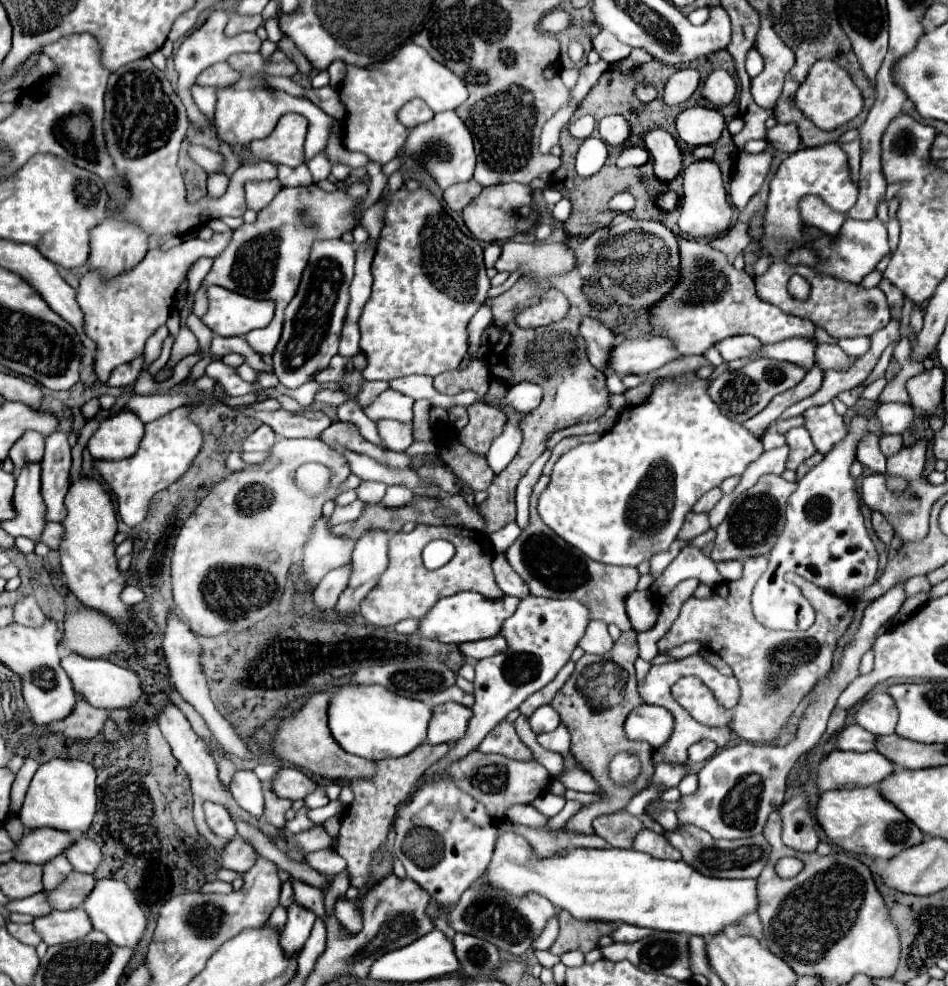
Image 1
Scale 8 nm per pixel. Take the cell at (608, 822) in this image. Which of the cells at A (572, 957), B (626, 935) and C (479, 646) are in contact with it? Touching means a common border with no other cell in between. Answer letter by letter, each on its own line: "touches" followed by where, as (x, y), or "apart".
A: apart
B: apart
C: apart

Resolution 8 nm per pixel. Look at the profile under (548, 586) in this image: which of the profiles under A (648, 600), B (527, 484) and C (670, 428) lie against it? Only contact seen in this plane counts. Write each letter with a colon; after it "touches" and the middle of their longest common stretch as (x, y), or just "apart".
A: touches (626, 609)
B: touches (529, 504)
C: touches (567, 541)

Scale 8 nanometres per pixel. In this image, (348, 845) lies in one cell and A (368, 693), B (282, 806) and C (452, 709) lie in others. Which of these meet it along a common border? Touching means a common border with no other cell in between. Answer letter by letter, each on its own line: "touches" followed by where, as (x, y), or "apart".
A: touches (400, 755)
B: apart
C: touches (438, 744)

